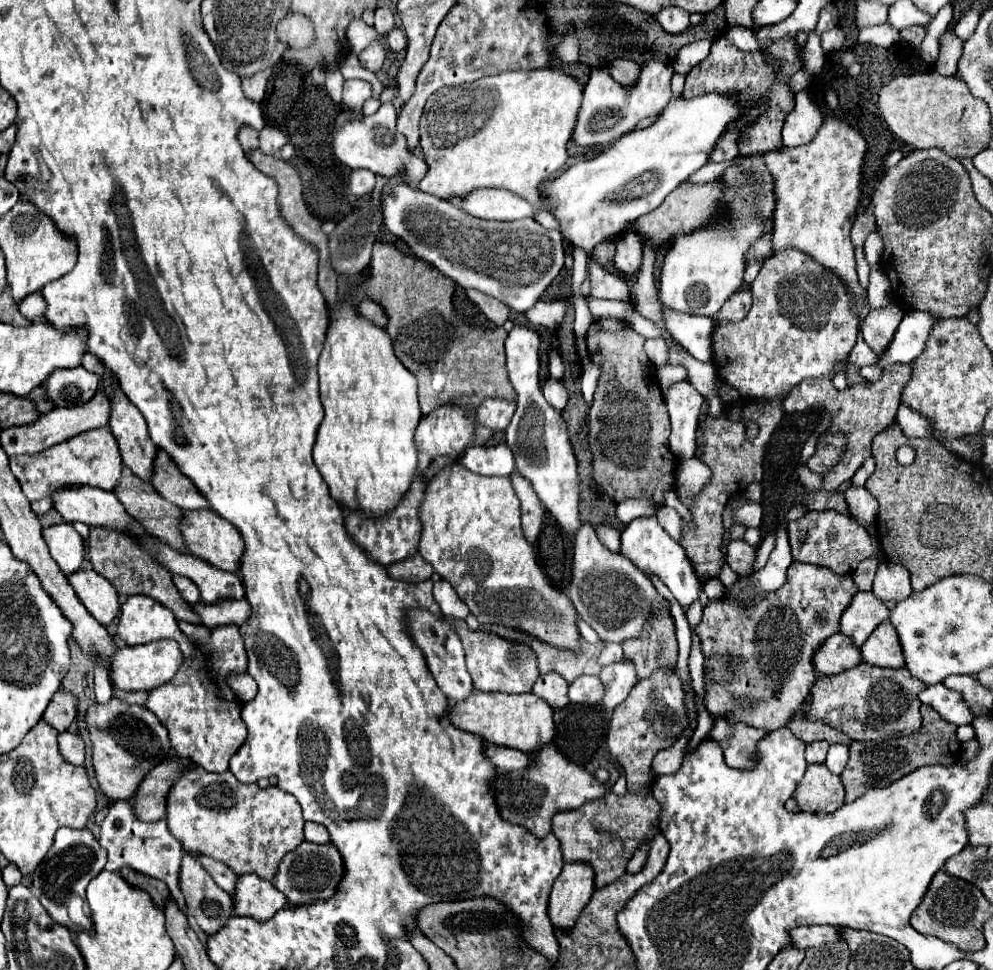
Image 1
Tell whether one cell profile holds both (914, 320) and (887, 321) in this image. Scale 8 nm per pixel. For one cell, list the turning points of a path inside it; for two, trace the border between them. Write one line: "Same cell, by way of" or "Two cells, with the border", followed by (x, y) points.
Two cells, with the border (878, 354), (881, 354), (889, 346), (895, 331), (897, 331), (897, 327), (899, 327), (899, 323), (903, 320), (905, 312)

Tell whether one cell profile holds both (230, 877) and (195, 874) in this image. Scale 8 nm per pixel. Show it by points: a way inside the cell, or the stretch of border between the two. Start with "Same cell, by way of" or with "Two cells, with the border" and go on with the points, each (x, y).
Two cells, with the border (196, 856), (197, 861), (211, 875), (213, 881), (222, 890), (232, 894)

